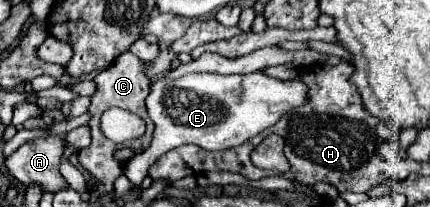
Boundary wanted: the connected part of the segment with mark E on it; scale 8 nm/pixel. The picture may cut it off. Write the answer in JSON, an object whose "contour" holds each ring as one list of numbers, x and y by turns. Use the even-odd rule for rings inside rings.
{"contour":[[188,73,180,79,170,79,162,75,150,85,150,93,146,97,148,115,156,125,154,139,146,151,128,161,124,175,134,187,138,187,148,175,148,167,160,155,164,155,164,151,170,151,184,143,194,143,206,151,224,151,230,147,238,147,276,123,280,115,304,103,306,91,308,89,304,89,304,85,296,79,280,81,262,73]]}

